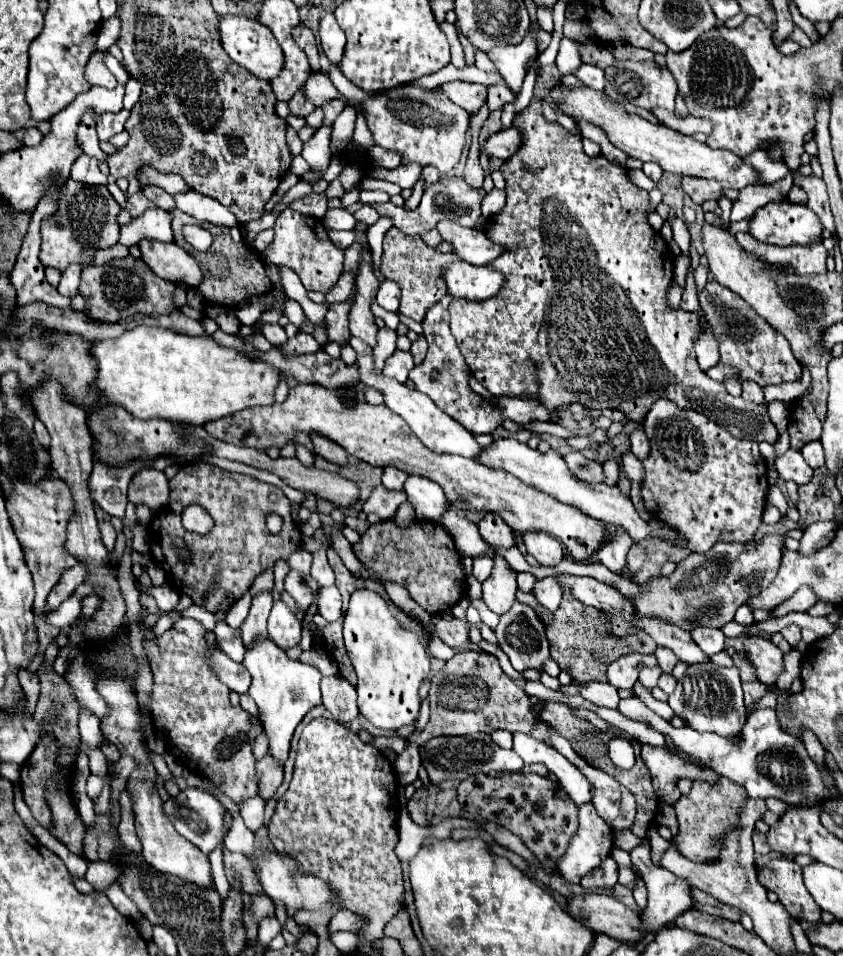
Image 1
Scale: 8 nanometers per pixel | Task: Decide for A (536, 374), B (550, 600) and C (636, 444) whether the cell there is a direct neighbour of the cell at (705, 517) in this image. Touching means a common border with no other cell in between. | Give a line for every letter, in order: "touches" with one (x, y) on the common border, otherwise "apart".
A: touches (703, 415)
B: apart
C: touches (648, 442)

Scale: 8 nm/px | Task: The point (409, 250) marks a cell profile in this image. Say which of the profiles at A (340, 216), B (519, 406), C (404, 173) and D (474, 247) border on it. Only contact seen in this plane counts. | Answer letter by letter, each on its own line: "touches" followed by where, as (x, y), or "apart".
A: apart
B: touches (432, 305)
C: apart
D: touches (457, 255)

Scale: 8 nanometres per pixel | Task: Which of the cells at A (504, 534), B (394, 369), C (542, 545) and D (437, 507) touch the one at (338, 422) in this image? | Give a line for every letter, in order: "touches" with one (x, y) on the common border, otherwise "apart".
A: touches (503, 521)
B: apart
C: touches (549, 535)
D: touches (433, 481)

